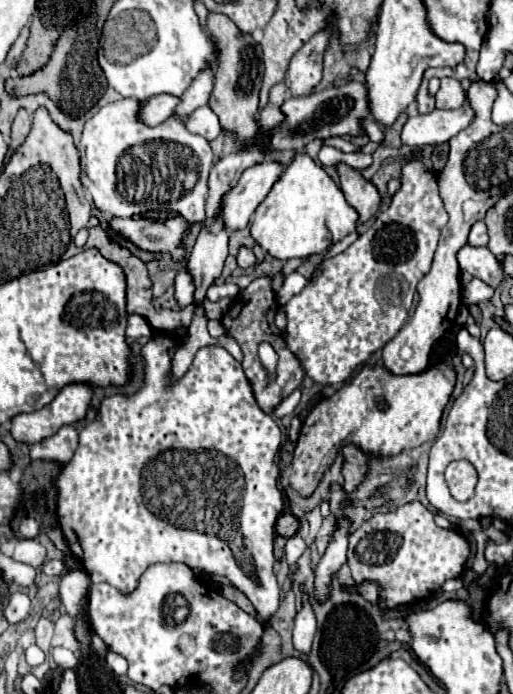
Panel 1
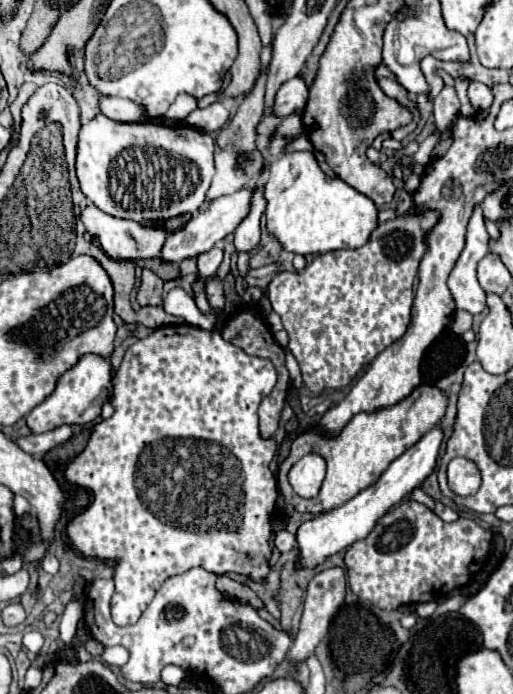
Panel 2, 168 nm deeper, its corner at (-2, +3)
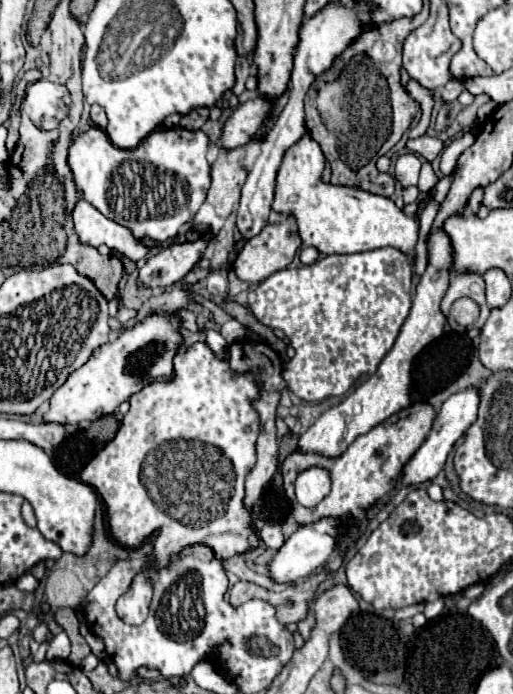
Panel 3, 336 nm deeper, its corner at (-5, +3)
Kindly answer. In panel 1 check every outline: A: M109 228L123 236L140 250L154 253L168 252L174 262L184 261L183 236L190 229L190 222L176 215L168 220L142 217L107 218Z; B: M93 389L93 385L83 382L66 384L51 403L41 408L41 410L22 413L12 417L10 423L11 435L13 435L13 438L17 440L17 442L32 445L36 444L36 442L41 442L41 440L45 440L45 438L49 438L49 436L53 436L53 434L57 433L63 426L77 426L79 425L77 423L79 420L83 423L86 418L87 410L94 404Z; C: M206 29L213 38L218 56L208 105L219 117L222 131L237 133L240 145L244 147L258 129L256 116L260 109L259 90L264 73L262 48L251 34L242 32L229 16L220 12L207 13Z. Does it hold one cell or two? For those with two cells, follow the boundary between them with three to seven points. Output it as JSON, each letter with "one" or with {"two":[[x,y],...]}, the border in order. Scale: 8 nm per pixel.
{"A":"one","B":"one","C":"one"}

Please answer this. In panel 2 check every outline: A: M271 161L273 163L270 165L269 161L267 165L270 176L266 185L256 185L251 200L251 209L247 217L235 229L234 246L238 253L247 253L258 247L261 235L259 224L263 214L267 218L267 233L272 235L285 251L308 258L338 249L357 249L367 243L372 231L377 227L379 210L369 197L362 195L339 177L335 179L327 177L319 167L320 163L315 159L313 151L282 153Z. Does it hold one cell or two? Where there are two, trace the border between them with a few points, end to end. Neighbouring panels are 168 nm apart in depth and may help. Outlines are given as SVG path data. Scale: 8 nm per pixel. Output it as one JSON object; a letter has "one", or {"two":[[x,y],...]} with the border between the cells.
{"A":{"two":[[264,186],[262,193],[265,202],[264,213]]}}

